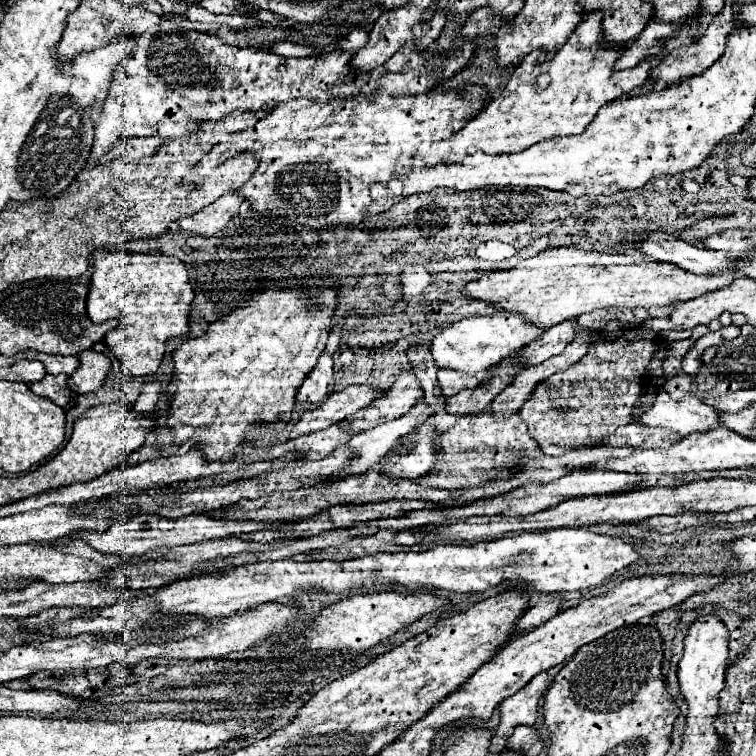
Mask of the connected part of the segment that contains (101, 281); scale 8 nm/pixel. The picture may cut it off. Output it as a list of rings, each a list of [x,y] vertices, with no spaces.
[[[96,252],[86,312],[92,322],[106,322],[108,318],[116,318],[120,322],[114,332],[108,332],[104,336],[104,342],[132,376],[146,376],[158,370],[168,340],[178,336],[188,337],[190,332],[188,318],[194,296],[196,294],[188,282],[186,266],[178,258],[162,254],[152,256],[152,254],[126,254],[126,252]]]

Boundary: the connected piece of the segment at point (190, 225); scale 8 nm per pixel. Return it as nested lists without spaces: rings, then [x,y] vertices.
[[[224,194],[216,202],[206,206],[204,210],[196,212],[194,216],[180,218],[178,224],[186,232],[192,232],[204,238],[212,238],[214,234],[224,230],[232,216],[236,216],[240,204],[242,204],[242,198],[238,194]]]

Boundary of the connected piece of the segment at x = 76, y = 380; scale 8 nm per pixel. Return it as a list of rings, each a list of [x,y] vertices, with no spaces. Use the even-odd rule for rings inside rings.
[[[86,350],[78,356],[78,360],[80,368],[68,378],[68,386],[72,388],[74,394],[98,392],[104,386],[106,376],[110,372],[108,356],[94,350]]]

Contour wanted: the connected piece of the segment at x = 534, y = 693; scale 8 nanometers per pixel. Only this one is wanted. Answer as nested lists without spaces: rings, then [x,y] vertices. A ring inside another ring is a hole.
[[[548,674],[534,676],[520,692],[510,696],[508,700],[502,700],[500,710],[500,724],[494,730],[494,736],[490,740],[490,752],[500,754],[504,750],[504,742],[510,736],[510,732],[516,726],[532,726],[538,718],[538,700],[544,694],[548,686]]]

